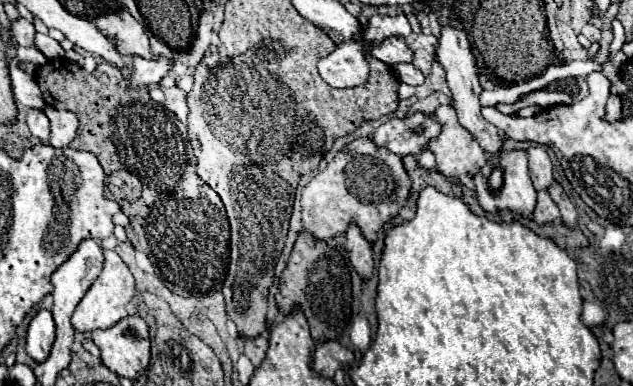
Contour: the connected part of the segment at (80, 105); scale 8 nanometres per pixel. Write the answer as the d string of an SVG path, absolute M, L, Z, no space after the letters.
M50 60L46 62L38 72L36 72L36 82L42 90L42 98L46 104L54 106L56 110L70 110L78 116L80 120L80 126L76 130L76 138L72 142L72 148L74 150L86 150L86 152L92 152L100 166L104 168L106 176L108 176L108 190L112 192L112 200L116 200L122 208L122 212L130 218L130 226L126 226L126 232L128 232L128 240L132 242L132 246L136 250L142 250L150 262L156 266L158 270L158 276L162 278L162 282L174 292L174 294L180 294L184 296L184 292L188 292L190 296L202 296L202 294L210 294L210 292L216 292L216 290L222 290L222 282L226 278L226 270L228 270L228 260L230 260L230 226L228 226L228 216L226 216L226 210L224 210L224 204L220 200L220 196L196 174L196 156L192 152L192 146L190 146L190 140L188 140L188 134L186 134L186 126L174 116L170 114L166 108L162 106L156 106L148 94L148 90L140 90L136 86L130 86L124 76L120 74L120 70L116 66L110 66L108 62L102 62L98 64L98 68L90 74L86 72L84 68L78 68L76 64L68 62L68 60Z

